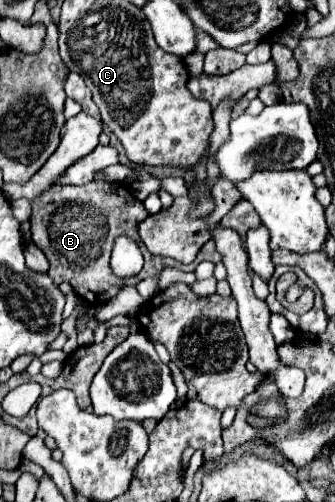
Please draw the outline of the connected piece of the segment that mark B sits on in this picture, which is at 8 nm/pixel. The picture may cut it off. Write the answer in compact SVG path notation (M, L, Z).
M56 184L56 186L52 186L52 190L48 190L48 194L44 194L44 198L40 198L40 202L34 202L32 216L30 216L32 240L36 246L40 246L40 250L44 250L44 254L50 262L48 276L56 282L56 286L60 286L62 282L70 282L72 288L76 288L76 294L82 300L90 302L92 306L100 306L100 304L108 302L124 286L136 286L140 280L154 276L162 266L174 266L184 272L193 272L202 260L212 260L214 264L222 262L222 254L216 250L214 238L210 238L200 248L198 258L187 265L178 264L170 258L152 256L144 248L142 250L142 254L144 254L142 272L134 278L118 278L112 274L112 268L110 268L112 246L118 236L128 236L140 246L142 242L136 234L136 224L140 220L148 218L150 214L146 212L144 204L132 194L132 190L116 188L116 184L110 184L110 186L106 184L102 190L98 190L96 198L92 198L92 202L88 202L88 208L78 208L80 202L76 202L76 200L78 198L74 194L74 186Z

